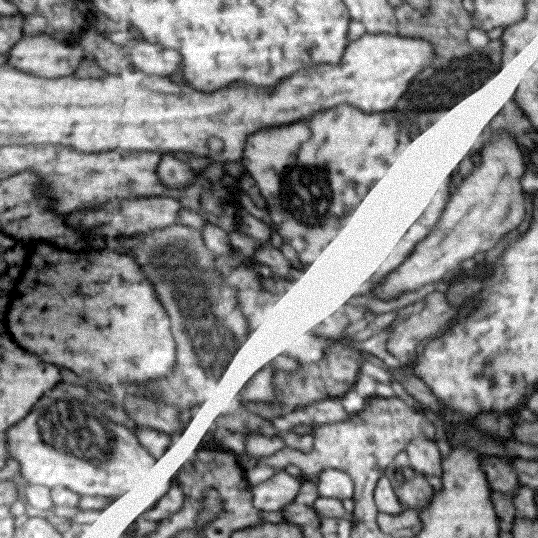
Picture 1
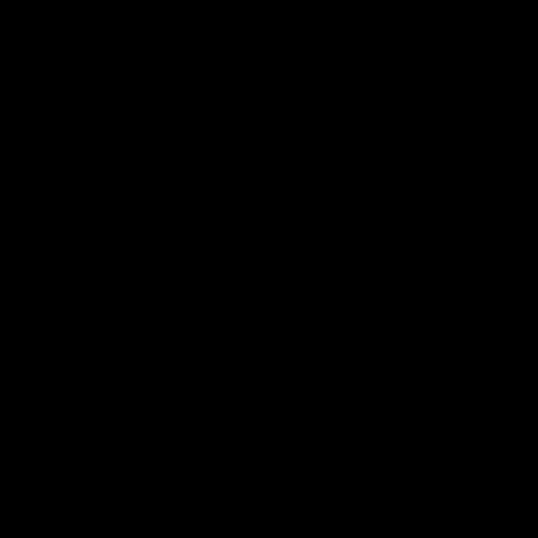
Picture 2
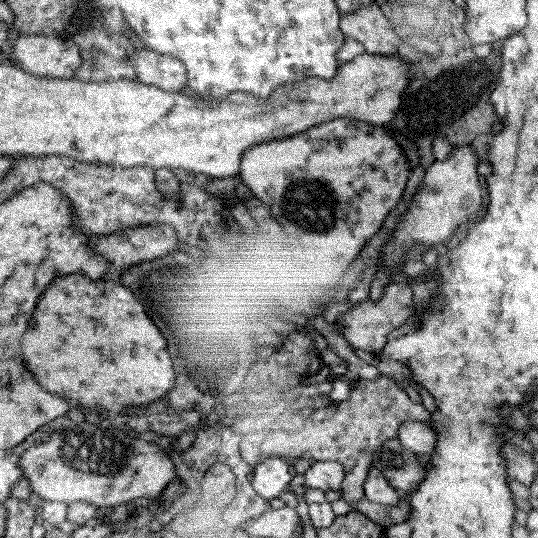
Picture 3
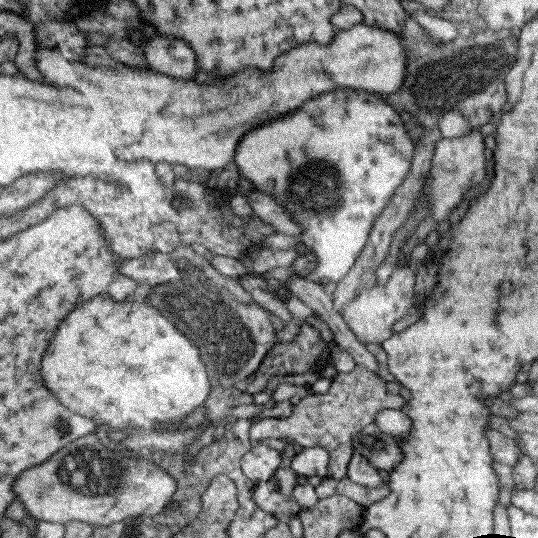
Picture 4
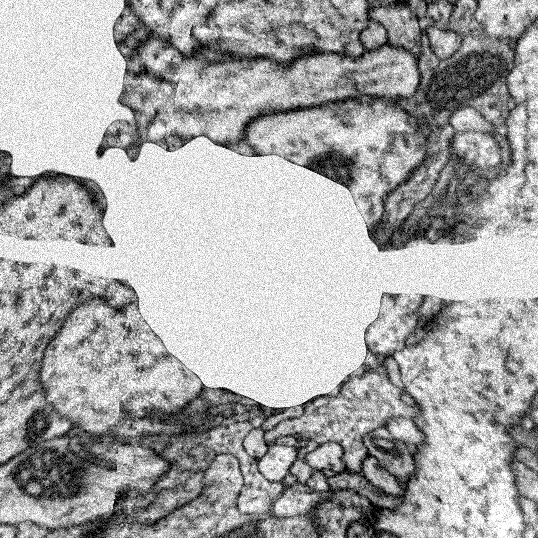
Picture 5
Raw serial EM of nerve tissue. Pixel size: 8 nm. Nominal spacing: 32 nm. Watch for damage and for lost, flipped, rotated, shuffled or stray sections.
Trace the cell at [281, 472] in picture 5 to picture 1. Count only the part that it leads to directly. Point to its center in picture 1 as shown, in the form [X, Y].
[272, 495]

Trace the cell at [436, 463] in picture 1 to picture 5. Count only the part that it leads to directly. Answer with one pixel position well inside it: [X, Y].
[405, 430]

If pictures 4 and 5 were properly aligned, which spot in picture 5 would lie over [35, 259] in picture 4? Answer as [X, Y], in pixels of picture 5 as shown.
[31, 228]

